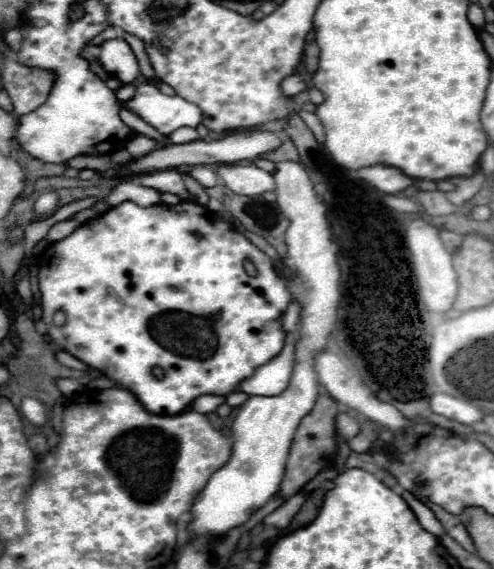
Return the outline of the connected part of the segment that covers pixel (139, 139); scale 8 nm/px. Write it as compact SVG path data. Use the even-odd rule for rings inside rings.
M134 134L128 142L126 142L126 150L132 154L132 158L140 158L152 150L156 150L160 144L148 136L142 134Z

